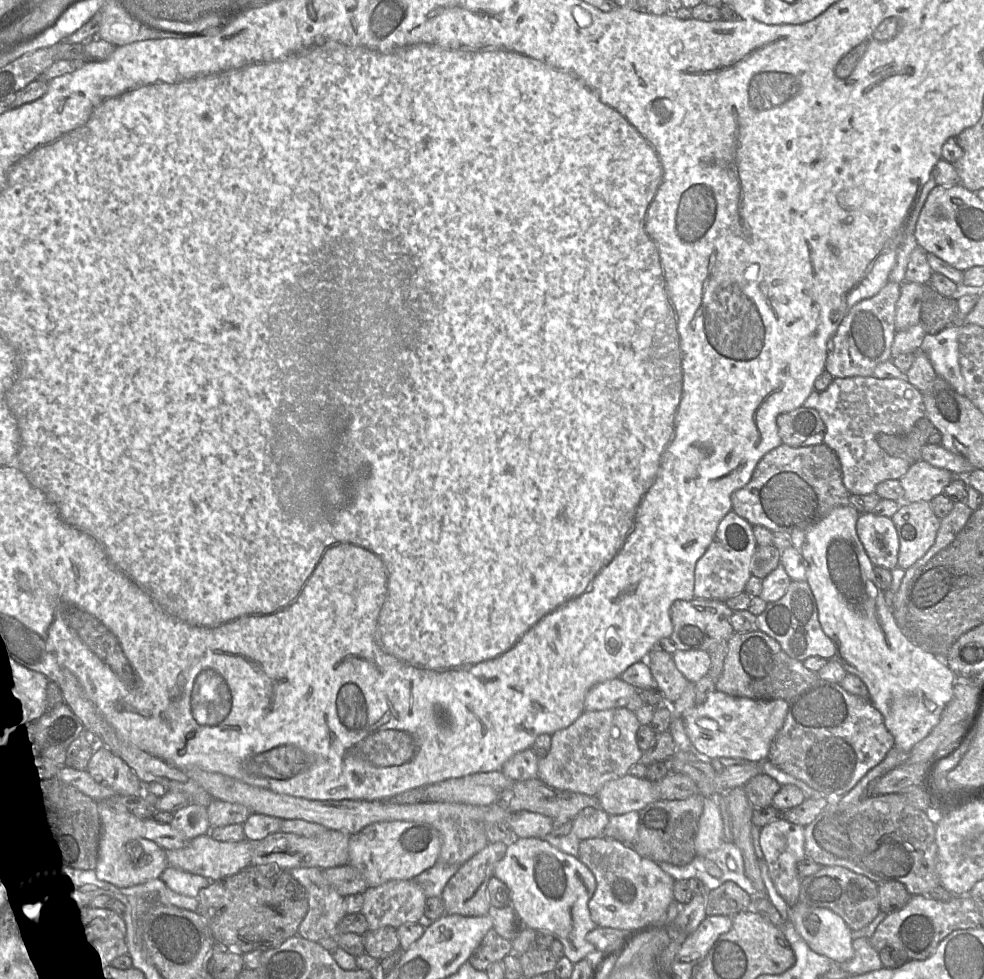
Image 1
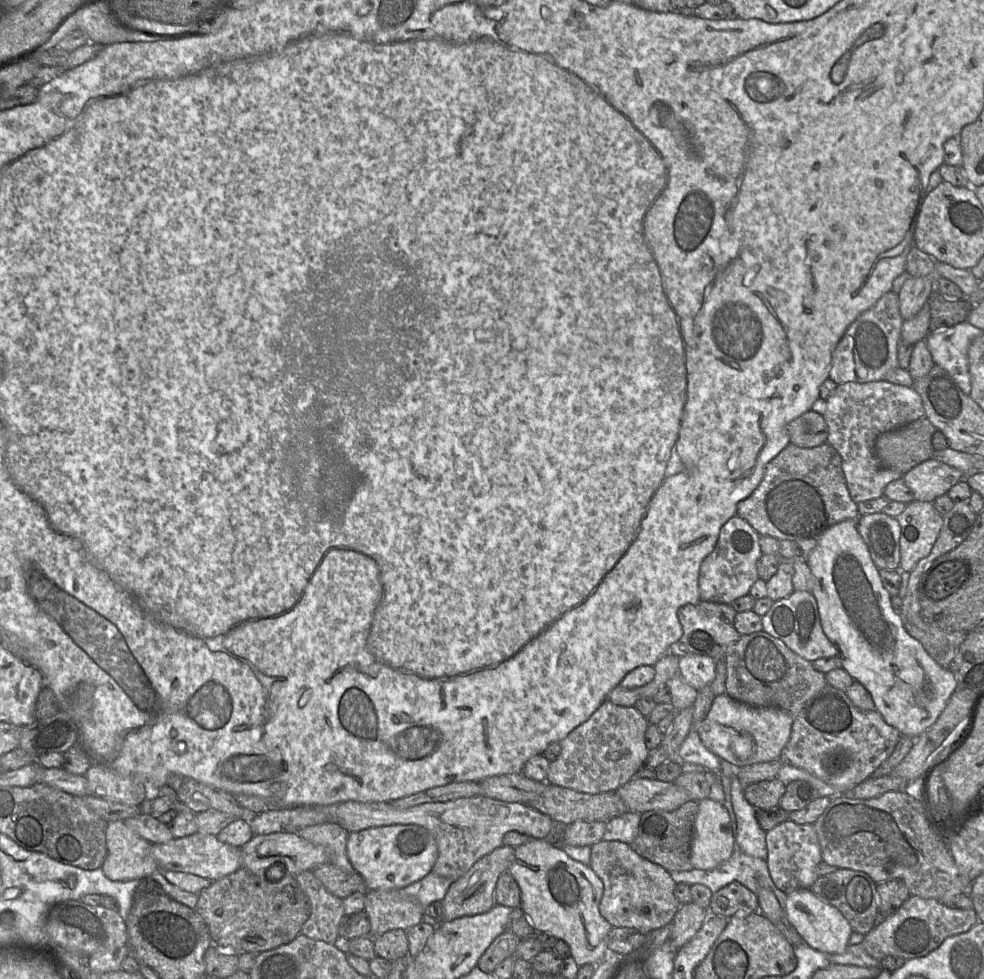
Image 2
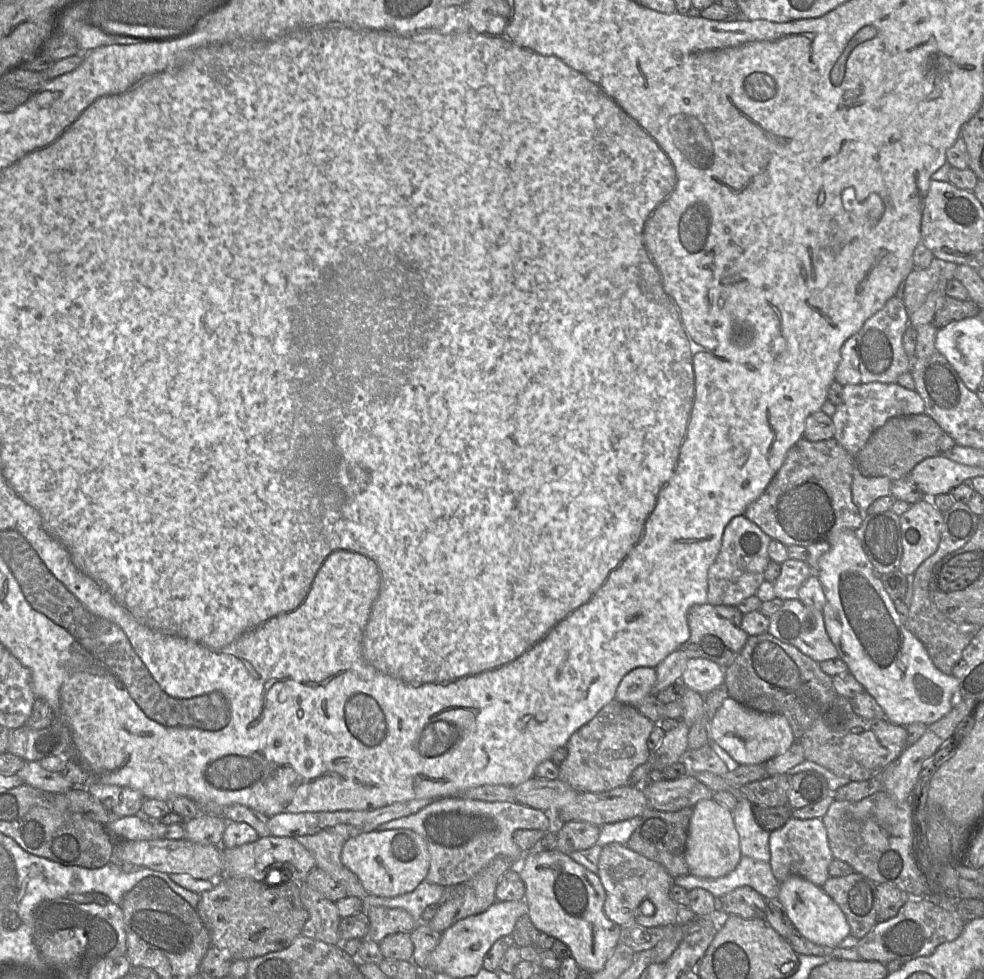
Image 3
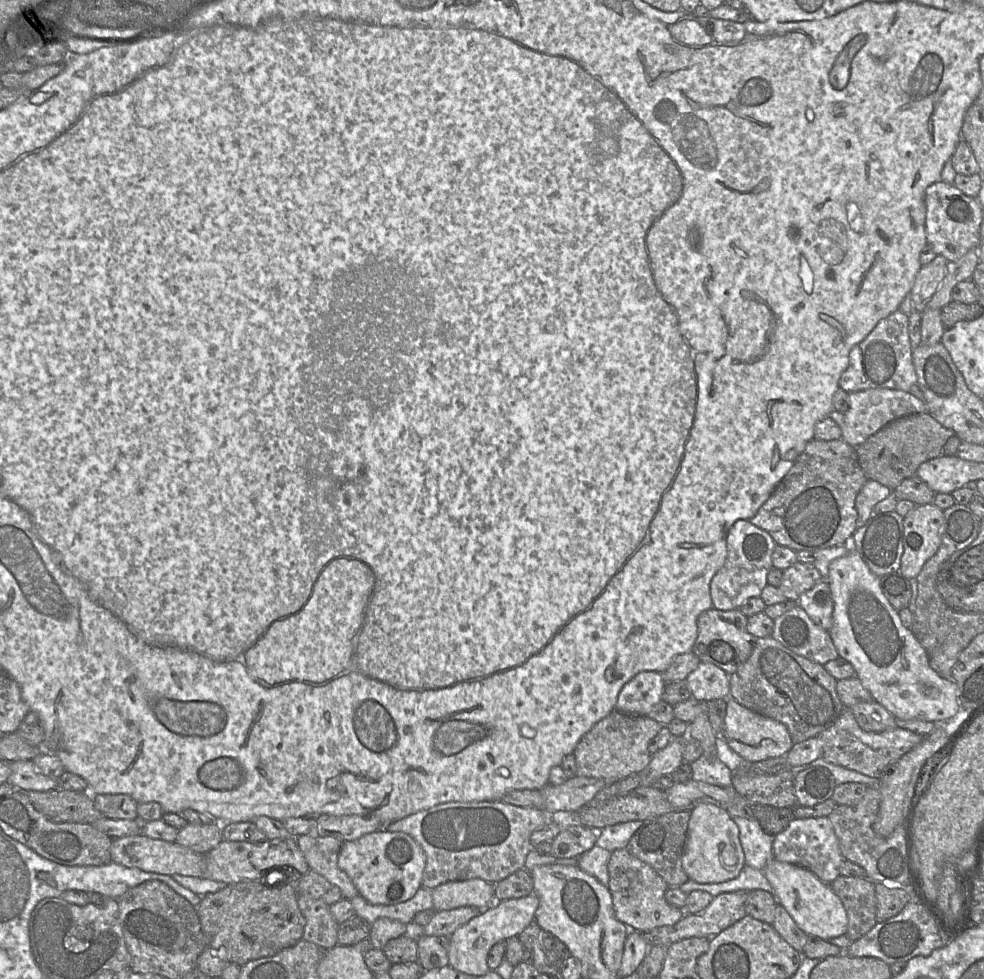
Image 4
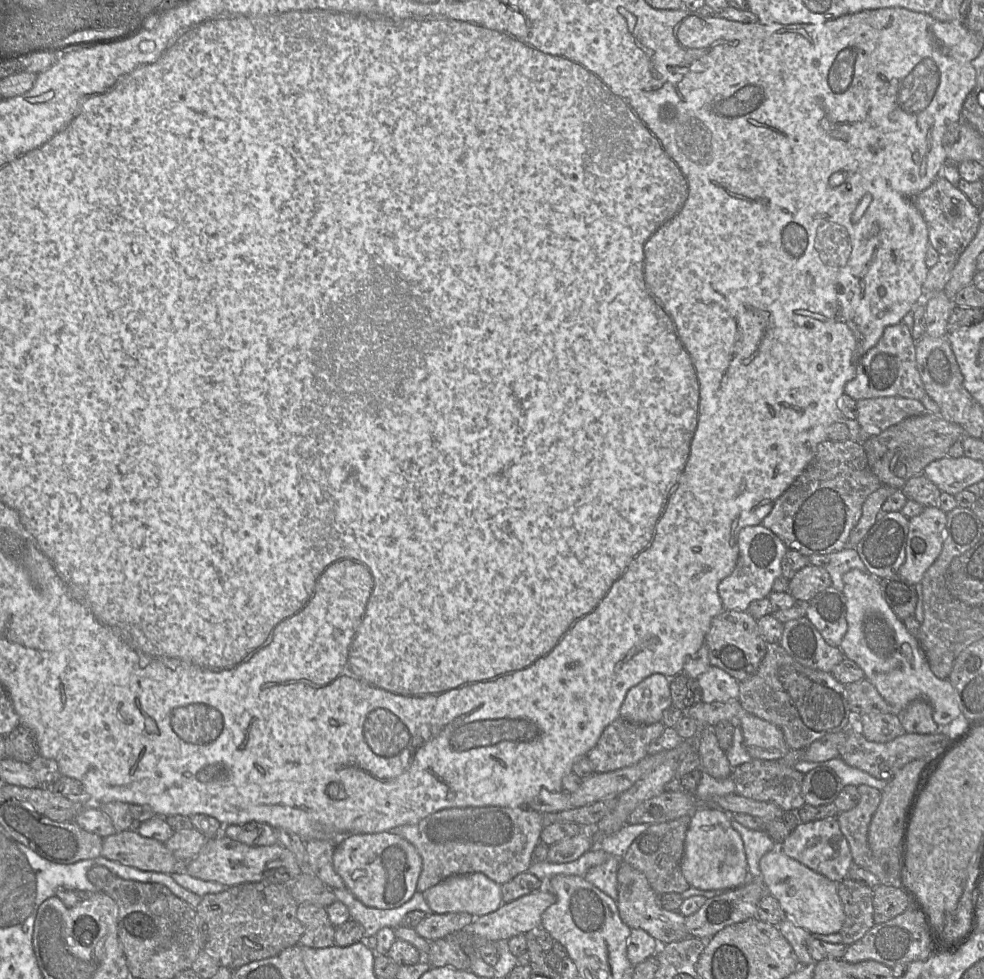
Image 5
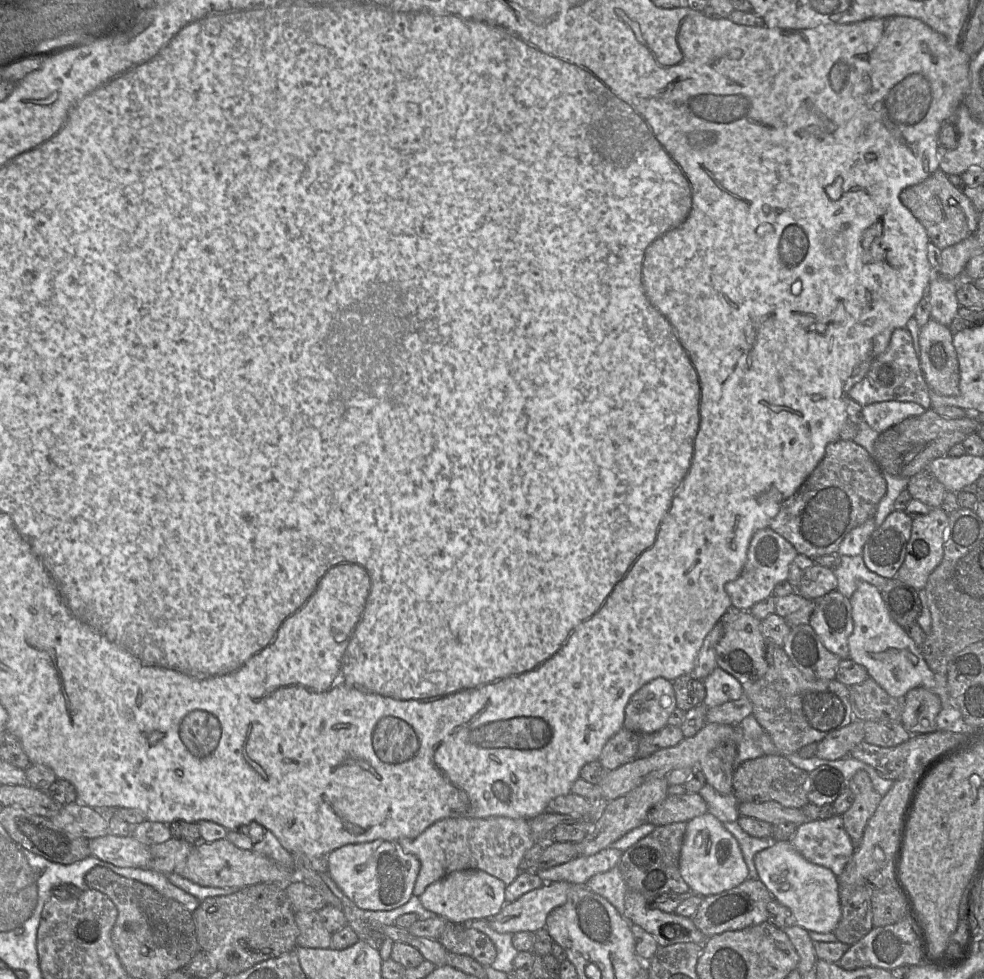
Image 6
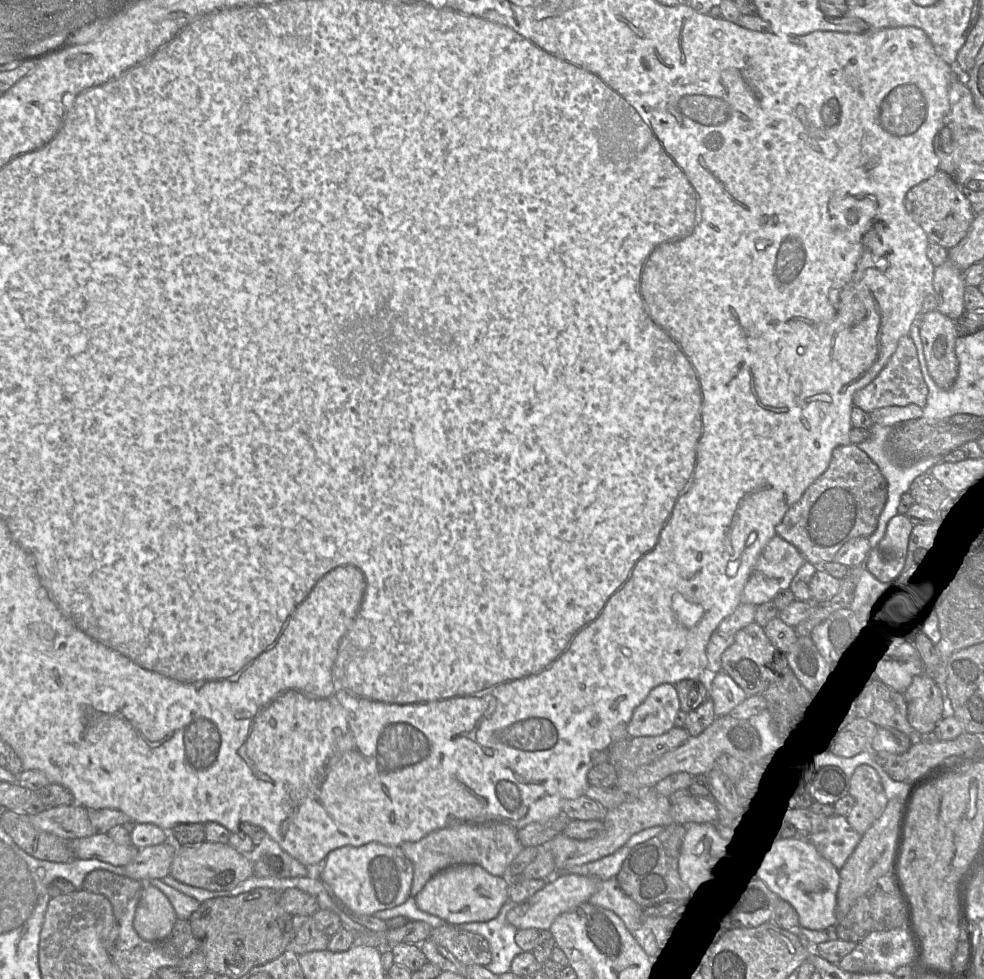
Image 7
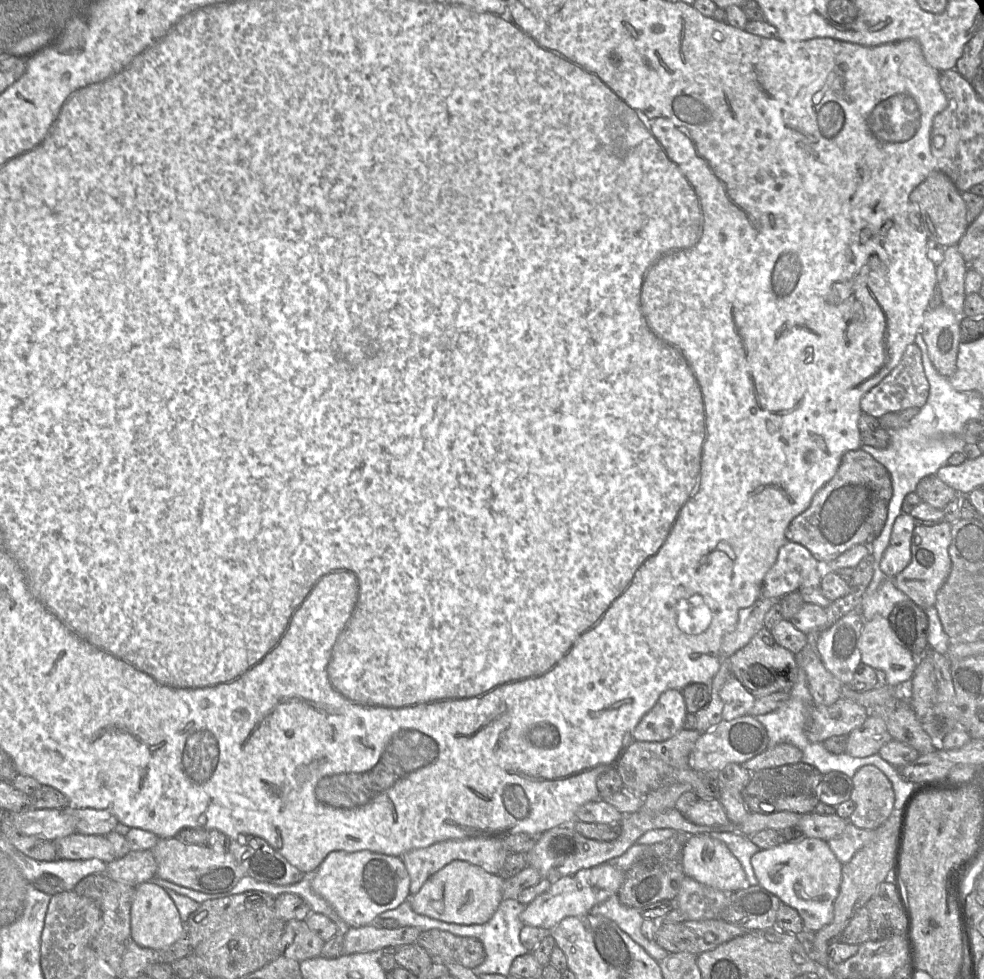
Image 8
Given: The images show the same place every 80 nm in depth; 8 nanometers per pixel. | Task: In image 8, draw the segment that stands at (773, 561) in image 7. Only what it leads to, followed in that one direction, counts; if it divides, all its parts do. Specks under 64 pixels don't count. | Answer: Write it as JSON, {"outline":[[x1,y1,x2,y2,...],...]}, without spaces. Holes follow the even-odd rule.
{"outline":[[787,541,763,579,760,598,780,599,787,593,799,591,808,575,821,568,822,564,806,547]]}

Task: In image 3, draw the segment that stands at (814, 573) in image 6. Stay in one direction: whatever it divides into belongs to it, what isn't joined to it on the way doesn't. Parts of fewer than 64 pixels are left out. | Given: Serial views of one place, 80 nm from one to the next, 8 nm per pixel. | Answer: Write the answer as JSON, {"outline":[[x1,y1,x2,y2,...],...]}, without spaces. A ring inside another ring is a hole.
{"outline":[[788,559,781,564,779,577,773,584,777,598,798,599,798,591,803,583,813,575,807,561]]}

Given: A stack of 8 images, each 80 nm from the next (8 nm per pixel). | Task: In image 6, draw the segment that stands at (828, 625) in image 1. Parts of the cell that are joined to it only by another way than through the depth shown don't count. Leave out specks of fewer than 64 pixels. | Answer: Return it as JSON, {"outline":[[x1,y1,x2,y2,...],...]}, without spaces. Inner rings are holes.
{"outline":[[861,581,851,596,850,603,852,606,853,631,848,639,849,658,864,666,869,677,874,679,892,697,904,698,908,691,916,687,924,687,936,694,941,700,941,711,936,718,937,731,949,731,950,726,962,718,962,714,949,695,948,682,947,687,943,687,936,681,935,674,926,663,921,648,915,644,907,630,892,619,880,590,868,582]]}

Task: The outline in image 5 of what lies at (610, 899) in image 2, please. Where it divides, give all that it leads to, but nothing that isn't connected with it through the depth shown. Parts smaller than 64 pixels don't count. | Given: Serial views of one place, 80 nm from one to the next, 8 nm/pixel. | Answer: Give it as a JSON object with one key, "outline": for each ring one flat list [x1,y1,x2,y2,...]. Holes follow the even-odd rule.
{"outline":[[621,861,617,872,618,898,616,900,619,915,631,929,640,928,651,935,661,945,688,938,685,919,678,911,669,911,661,907,659,895,649,885,646,876,626,862]]}

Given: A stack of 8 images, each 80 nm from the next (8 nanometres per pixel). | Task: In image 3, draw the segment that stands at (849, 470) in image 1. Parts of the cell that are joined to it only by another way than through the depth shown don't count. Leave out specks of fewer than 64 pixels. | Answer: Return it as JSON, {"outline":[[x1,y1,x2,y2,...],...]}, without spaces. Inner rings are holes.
{"outline":[[881,382,843,386,842,403,835,407,831,417,835,427,833,438,853,457,856,457,871,435,889,419,925,412,924,401,915,390,896,383],[855,459,852,481,852,499,862,519,868,515,867,510,875,500,890,495,891,483,892,481,887,477,864,476,857,468]]}

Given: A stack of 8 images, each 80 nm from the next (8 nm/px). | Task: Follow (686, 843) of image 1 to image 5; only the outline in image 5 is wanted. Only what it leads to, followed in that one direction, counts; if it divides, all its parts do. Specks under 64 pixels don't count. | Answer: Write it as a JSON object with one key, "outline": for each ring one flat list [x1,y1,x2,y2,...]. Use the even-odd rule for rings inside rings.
{"outline":[[685,815,668,822,648,826,633,840,621,858,621,861,641,871,659,896,670,892,682,894,690,887,681,871,681,859,689,823,690,816]]}

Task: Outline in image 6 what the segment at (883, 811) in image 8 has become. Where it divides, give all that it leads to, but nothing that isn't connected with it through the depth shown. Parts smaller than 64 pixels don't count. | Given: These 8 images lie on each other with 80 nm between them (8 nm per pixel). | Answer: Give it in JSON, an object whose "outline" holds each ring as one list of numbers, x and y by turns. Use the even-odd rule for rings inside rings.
{"outline":[[863,770,856,772,852,777,849,788,854,794,854,802,842,815,842,820,856,850,861,843,864,829,875,813,882,796,875,790,869,775]]}

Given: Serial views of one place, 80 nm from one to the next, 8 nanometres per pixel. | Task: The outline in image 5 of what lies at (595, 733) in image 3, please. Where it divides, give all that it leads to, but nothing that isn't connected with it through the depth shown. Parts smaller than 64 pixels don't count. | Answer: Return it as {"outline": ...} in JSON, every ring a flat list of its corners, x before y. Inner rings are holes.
{"outline":[[621,717,602,732,597,744,587,753,597,773,610,772,636,764,647,756,647,747,665,729,660,721,639,724]]}

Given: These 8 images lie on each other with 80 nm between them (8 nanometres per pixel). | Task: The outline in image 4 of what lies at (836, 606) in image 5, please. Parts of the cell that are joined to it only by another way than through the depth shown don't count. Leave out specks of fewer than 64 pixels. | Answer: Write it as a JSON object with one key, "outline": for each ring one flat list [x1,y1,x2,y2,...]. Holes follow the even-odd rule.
{"outline":[[821,580,813,588,802,593,797,604,817,625,829,632,833,624,834,601,826,580]]}

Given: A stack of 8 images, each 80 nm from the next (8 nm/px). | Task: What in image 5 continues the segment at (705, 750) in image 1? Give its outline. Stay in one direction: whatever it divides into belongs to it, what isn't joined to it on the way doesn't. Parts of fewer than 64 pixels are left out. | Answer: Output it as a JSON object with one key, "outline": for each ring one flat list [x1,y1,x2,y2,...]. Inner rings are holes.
{"outline":[[744,709,737,723,743,732,743,744,752,759,779,760,790,749,782,730]]}

